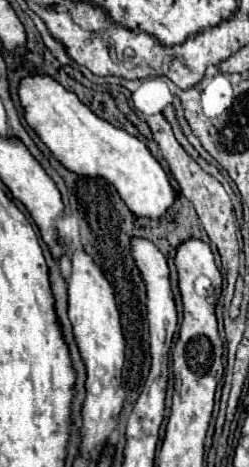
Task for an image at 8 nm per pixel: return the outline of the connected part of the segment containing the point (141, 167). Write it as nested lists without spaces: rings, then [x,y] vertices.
[[[47,75],[25,77],[19,85],[19,99],[25,109],[27,123],[51,149],[55,159],[69,171],[111,181],[125,205],[141,217],[159,219],[173,205],[173,189],[167,173],[149,149],[137,137],[97,117],[77,99],[75,93],[67,91],[55,79]]]

